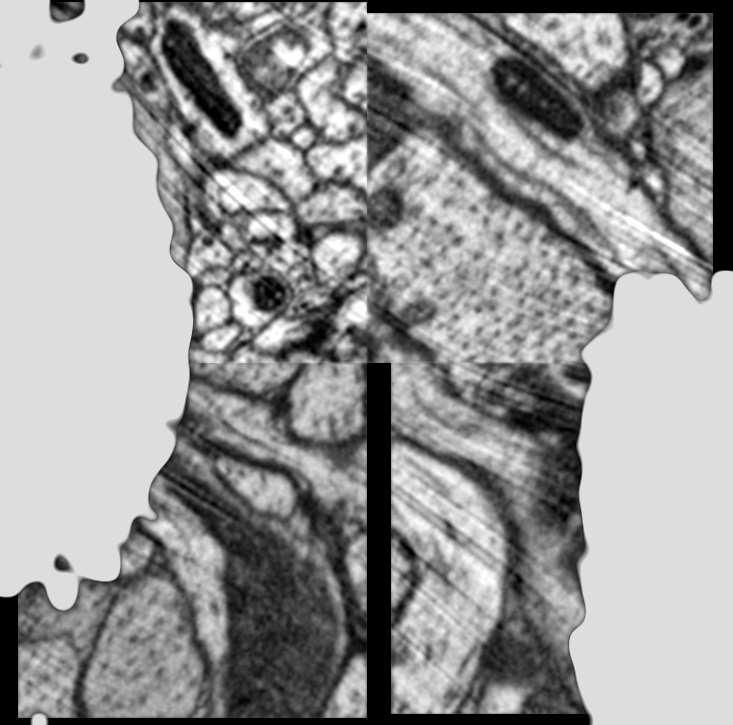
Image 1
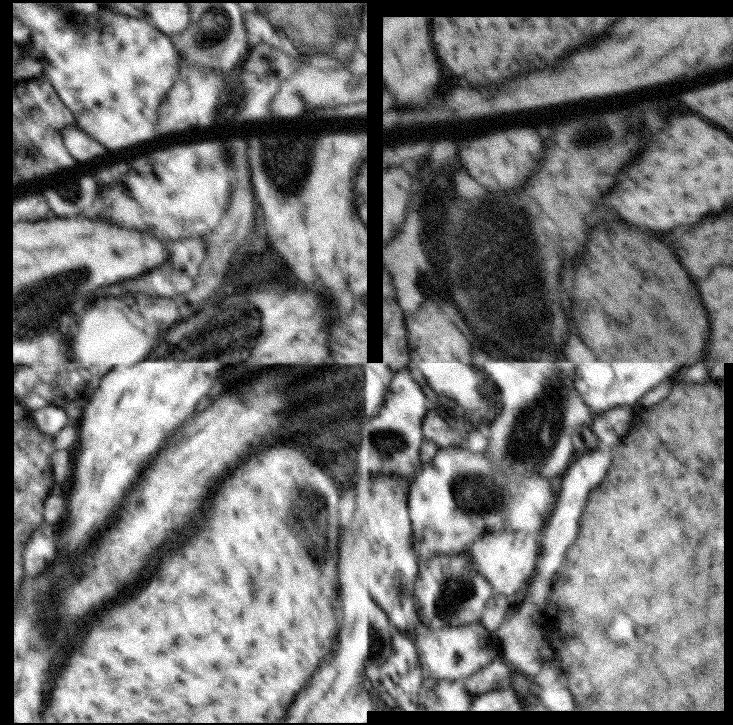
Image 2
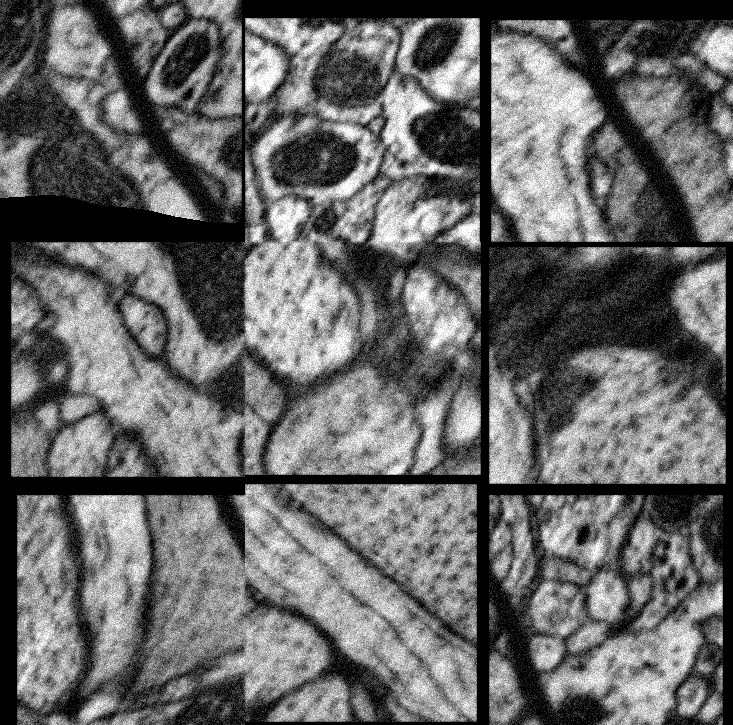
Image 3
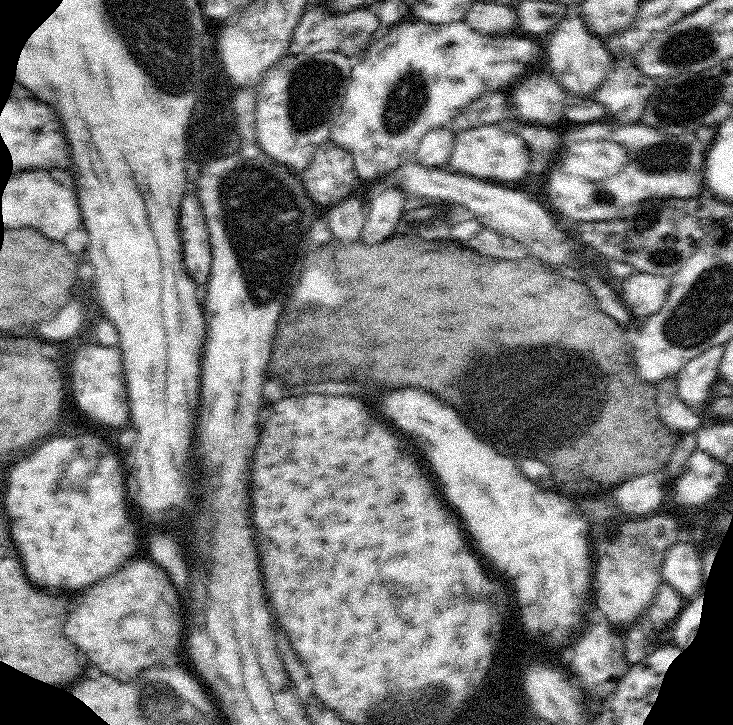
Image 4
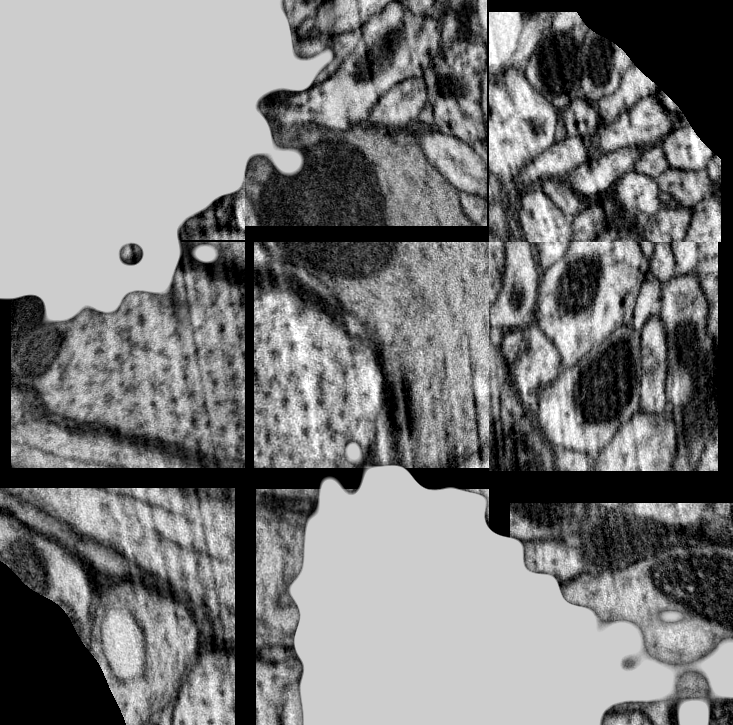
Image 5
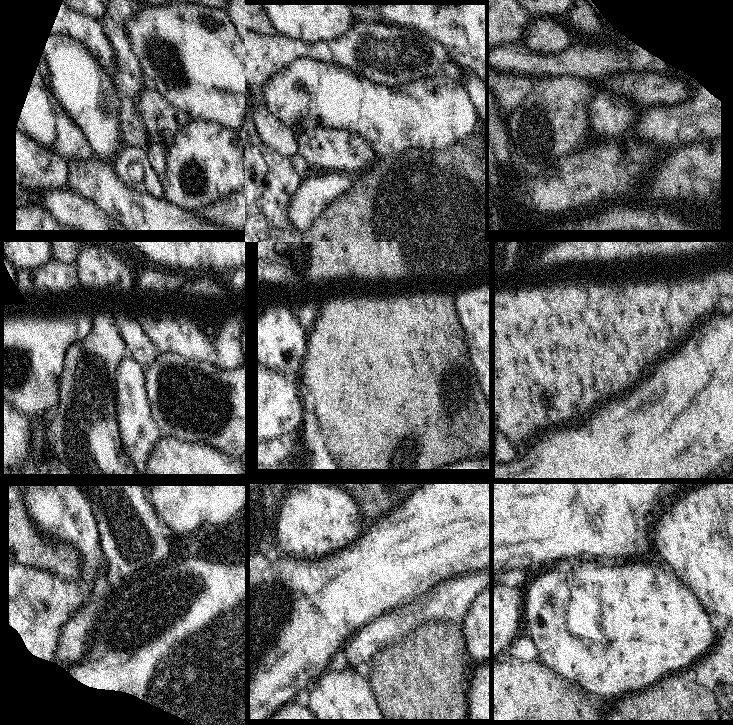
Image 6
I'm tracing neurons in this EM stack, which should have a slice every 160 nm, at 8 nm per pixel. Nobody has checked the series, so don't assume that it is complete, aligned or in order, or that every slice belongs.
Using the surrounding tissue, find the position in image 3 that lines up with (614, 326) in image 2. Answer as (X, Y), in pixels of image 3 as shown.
(365, 469)

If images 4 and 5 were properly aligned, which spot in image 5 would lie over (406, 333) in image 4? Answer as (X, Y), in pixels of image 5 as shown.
(419, 306)

